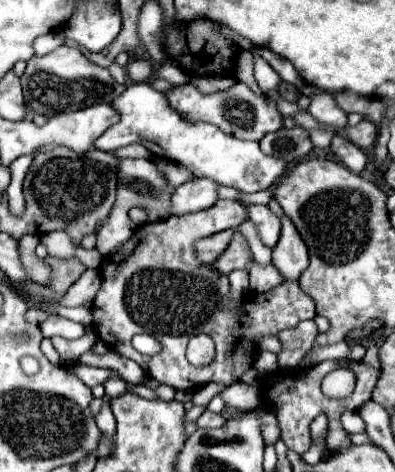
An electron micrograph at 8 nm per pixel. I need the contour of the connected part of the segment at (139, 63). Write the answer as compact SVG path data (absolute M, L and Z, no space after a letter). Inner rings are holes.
M133 58L125 70L127 70L127 78L131 82L149 82L155 72L155 64L145 58Z

